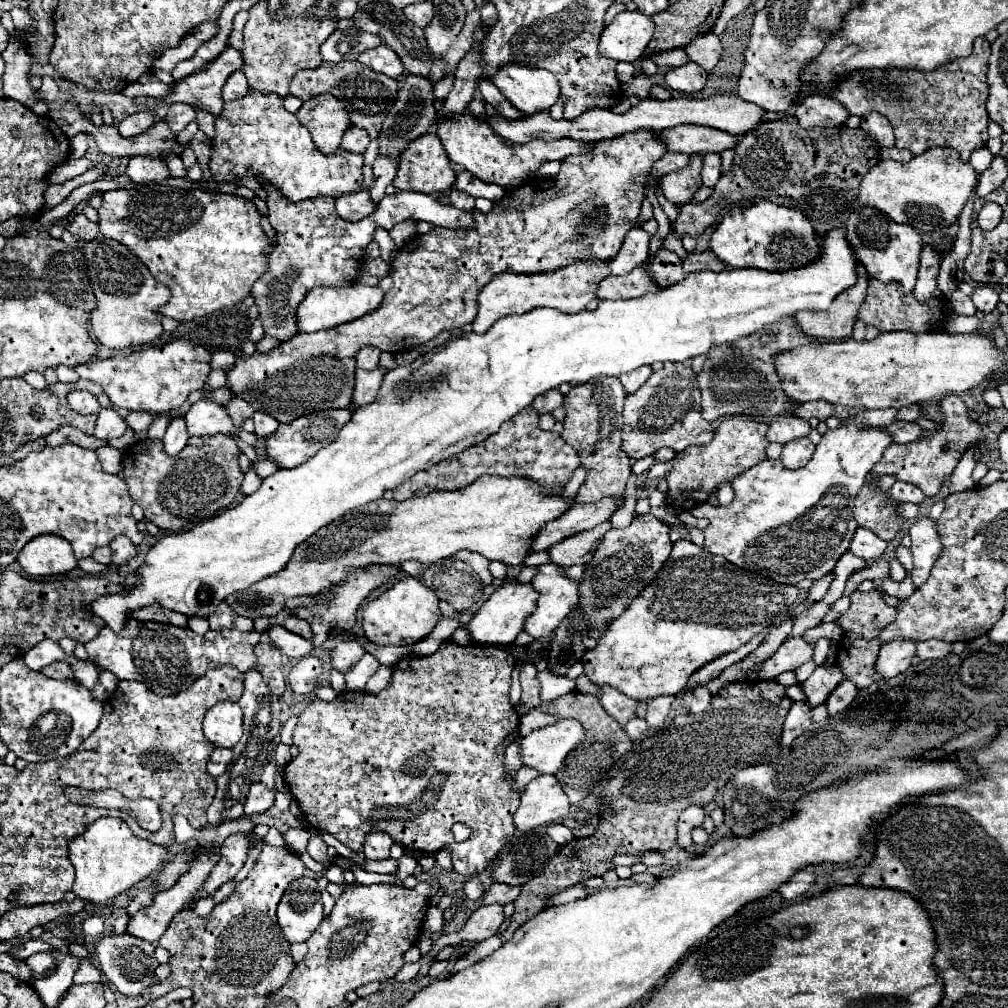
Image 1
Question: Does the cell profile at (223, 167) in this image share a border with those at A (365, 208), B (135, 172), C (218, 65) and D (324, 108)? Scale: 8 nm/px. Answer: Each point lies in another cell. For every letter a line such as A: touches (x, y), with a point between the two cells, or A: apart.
A: touches (347, 193)
B: apart
C: touches (221, 111)
D: touches (313, 140)

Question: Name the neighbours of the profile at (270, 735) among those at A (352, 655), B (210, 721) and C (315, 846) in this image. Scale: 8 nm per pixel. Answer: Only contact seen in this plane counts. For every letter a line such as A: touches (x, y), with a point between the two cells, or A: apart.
A: apart
B: touches (242, 723)
C: apart

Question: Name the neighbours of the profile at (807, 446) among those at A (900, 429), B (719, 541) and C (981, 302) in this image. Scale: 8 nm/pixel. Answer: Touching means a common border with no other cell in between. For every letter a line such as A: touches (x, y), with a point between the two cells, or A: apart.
A: apart
B: touches (797, 468)
C: apart

